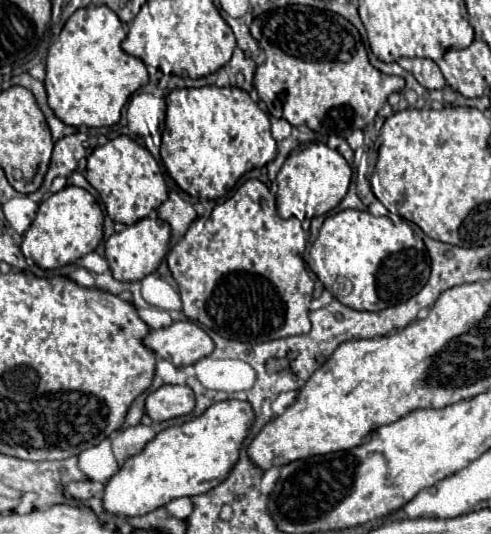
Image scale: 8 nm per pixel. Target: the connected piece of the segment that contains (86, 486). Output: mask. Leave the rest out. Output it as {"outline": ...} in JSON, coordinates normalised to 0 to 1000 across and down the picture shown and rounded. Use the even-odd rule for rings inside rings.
{"outline":[[[157,901],[157,904],[141,904],[132,908],[128,923],[132,931],[145,931],[145,934],[157,934],[157,938],[177,938],[185,934],[189,927],[202,931],[210,923],[214,908],[210,904],[193,904],[193,901]]]}

